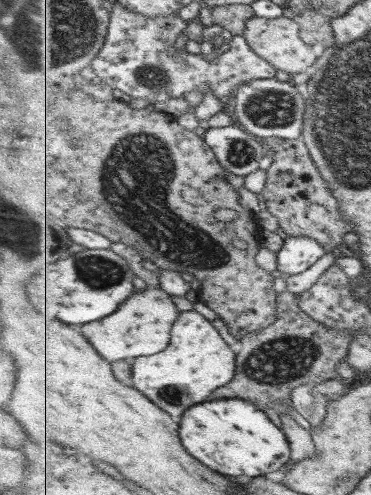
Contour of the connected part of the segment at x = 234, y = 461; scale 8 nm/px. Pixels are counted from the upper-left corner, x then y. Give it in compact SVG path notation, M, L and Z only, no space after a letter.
M231 398L193 406L183 414L181 438L187 450L203 464L229 476L263 476L283 468L291 459L290 442L285 432L253 402Z

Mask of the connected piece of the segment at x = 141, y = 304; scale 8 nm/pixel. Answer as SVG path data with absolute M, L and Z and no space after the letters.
M147 286L127 298L111 318L103 318L103 322L82 325L81 330L87 340L97 348L97 352L103 354L103 358L107 358L108 361L117 362L131 358L134 360L137 357L163 352L170 345L172 329L181 314L166 290L160 286Z

